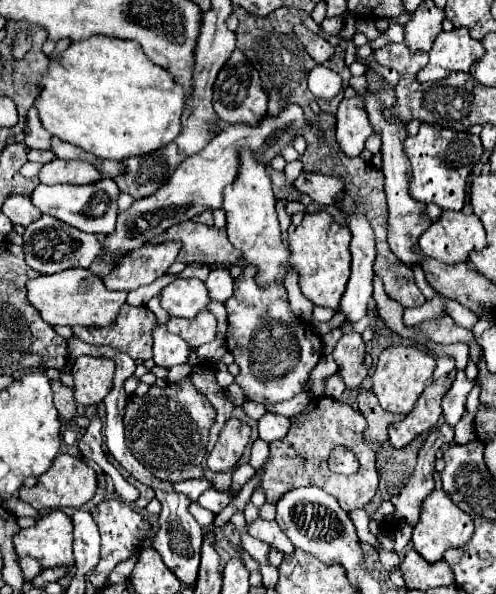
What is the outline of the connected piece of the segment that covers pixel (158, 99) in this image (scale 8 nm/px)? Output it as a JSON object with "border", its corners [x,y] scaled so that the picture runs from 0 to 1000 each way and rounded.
{"border":[[[188,61],[183,67],[147,71],[135,88],[127,88],[123,104],[103,104],[99,121],[83,135],[79,158],[79,199],[87,215],[107,229],[163,246],[171,256],[192,259],[208,269],[252,269],[264,263],[292,263],[329,246],[337,246],[353,229],[361,229],[365,192],[369,192],[373,155],[369,145],[353,138],[345,121],[321,114],[268,67],[208,64]]]}

